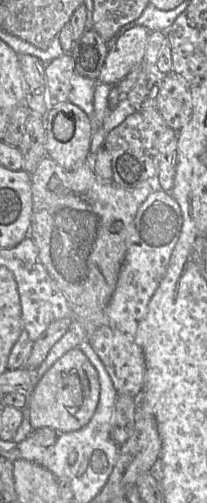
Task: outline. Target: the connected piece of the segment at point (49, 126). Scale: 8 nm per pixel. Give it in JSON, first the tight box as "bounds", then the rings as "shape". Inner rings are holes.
{"bounds":[45,101,92,171],"shape":[[[65,101],[49,106],[45,120],[45,154],[67,171],[74,171],[82,166],[90,153],[92,140],[92,120],[75,104]],[[61,112],[72,114],[75,130],[67,142],[60,142],[53,135],[55,116]]]}

